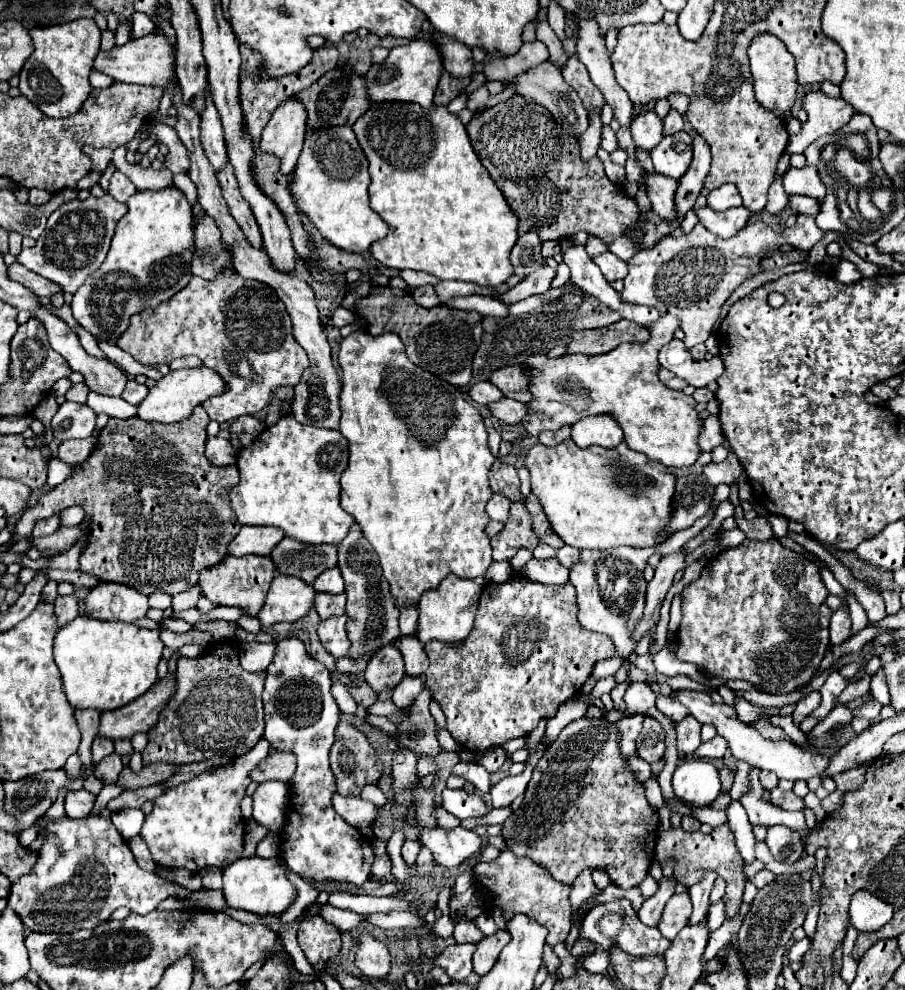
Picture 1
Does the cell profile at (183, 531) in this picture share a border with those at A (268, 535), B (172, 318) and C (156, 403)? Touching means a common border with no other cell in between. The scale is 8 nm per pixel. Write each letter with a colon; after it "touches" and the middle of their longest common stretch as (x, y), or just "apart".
A: touches (233, 539)
B: touches (205, 412)
C: touches (167, 423)

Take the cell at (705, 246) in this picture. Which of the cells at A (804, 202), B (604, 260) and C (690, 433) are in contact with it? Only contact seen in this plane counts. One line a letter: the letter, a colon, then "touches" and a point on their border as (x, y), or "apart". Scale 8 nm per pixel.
A: touches (807, 213)
B: touches (626, 270)
C: touches (674, 318)

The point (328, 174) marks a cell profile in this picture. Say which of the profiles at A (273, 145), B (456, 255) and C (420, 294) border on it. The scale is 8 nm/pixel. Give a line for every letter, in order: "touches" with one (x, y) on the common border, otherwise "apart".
A: touches (301, 152)
B: touches (368, 188)
C: apart

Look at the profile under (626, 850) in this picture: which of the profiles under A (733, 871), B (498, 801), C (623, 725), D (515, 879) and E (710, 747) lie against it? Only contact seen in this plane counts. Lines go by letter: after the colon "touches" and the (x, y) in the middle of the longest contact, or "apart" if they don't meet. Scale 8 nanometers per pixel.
A: touches (655, 844)
B: touches (532, 771)
C: touches (617, 740)
D: touches (539, 864)
E: apart

